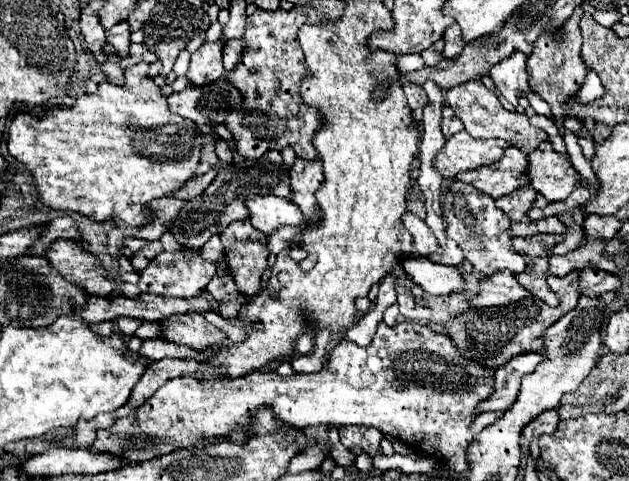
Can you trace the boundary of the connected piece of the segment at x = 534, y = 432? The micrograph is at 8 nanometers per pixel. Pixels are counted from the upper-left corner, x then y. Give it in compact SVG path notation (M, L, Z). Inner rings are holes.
M545 410L545 412L541 412L535 420L531 420L527 426L525 426L525 430L523 430L523 434L525 434L525 438L529 440L529 438L537 438L537 436L541 436L541 434L553 434L553 430L557 428L557 424L559 424L559 412L557 410Z

